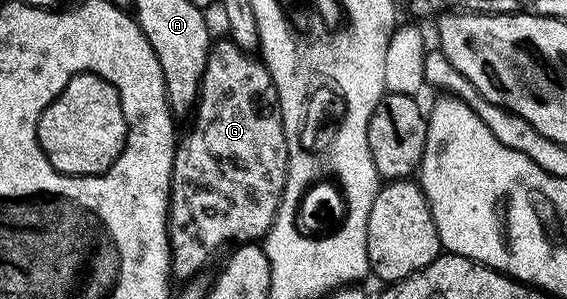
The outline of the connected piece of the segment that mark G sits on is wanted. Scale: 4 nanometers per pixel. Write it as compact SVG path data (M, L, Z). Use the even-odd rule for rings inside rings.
M230 38L223 39L217 39L208 50L200 94L190 116L192 125L185 136L179 137L173 159L168 238L172 253L171 275L175 279L177 276L180 282L199 277L203 273L200 271L229 246L237 242L256 242L267 236L280 209L288 177L288 139L272 75L259 55L239 48Z

